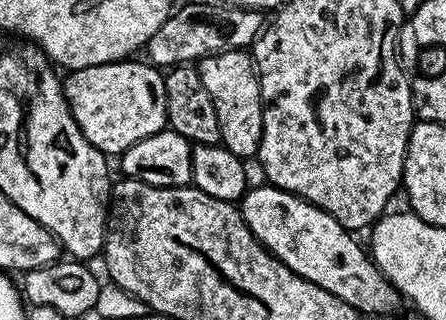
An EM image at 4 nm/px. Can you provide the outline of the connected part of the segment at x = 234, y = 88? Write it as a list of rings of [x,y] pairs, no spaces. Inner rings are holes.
[[[247,50],[226,51],[208,55],[199,60],[202,85],[214,101],[214,113],[218,113],[220,143],[242,160],[251,160],[260,149],[260,138],[264,128],[264,106],[260,104],[260,79],[256,75],[256,64]]]

